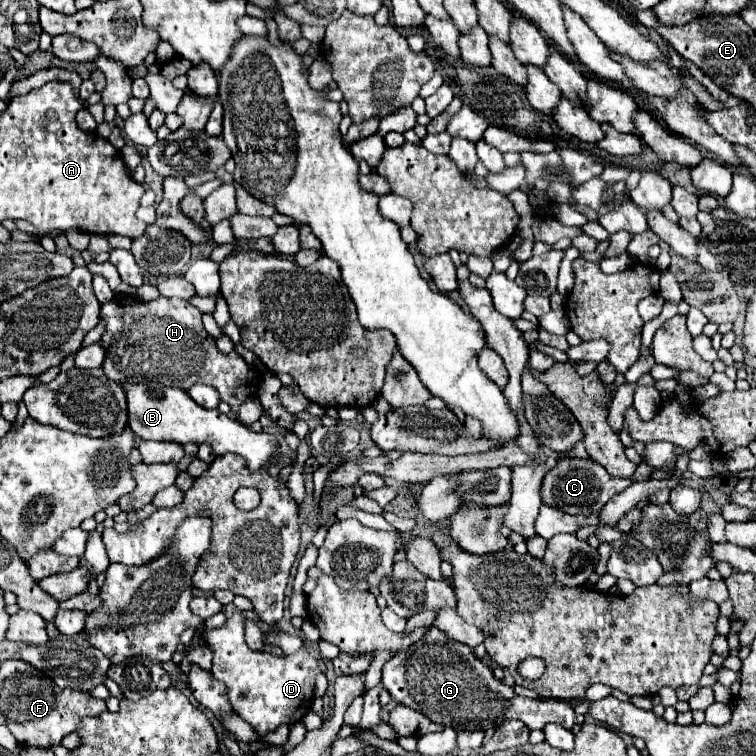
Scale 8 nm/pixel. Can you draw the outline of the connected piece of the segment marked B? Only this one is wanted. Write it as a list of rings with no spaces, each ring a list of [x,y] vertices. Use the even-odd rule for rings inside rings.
[[[122,382],[122,388],[126,392],[126,402],[128,402],[128,426],[142,440],[172,440],[178,444],[208,442],[214,446],[216,456],[224,456],[226,452],[240,454],[248,462],[250,470],[260,470],[280,452],[278,438],[274,434],[252,432],[248,426],[240,424],[238,420],[220,414],[220,410],[206,410],[198,406],[184,390],[176,390],[156,382],[150,384]]]

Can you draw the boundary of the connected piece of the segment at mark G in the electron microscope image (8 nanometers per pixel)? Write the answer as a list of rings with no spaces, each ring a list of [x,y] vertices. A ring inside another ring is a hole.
[[[428,628],[426,638],[412,644],[404,652],[398,652],[390,662],[384,664],[382,684],[392,694],[392,698],[398,700],[400,704],[426,714],[428,718],[432,718],[432,722],[440,722],[440,724],[456,728],[456,730],[488,730],[490,726],[500,726],[504,720],[512,720],[512,718],[522,720],[528,726],[528,702],[536,702],[534,712],[536,712],[538,722],[534,722],[534,724],[538,724],[538,728],[544,728],[546,724],[554,722],[554,724],[560,724],[560,726],[572,730],[574,716],[576,716],[568,702],[540,700],[540,698],[530,700],[530,698],[516,696],[512,688],[504,688],[504,684],[492,676],[492,670],[474,656],[472,648],[468,648],[460,642],[448,642],[448,638],[444,638],[444,634],[440,634],[440,630],[434,630],[434,628]]]

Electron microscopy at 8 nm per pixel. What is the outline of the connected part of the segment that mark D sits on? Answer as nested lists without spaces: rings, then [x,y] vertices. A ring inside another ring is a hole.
[[[240,612],[232,614],[226,626],[208,630],[202,636],[214,652],[212,674],[226,684],[232,710],[242,716],[256,734],[264,736],[276,730],[280,724],[292,726],[308,714],[308,706],[314,698],[316,674],[320,672],[320,668],[316,658],[310,656],[306,648],[284,658],[250,650],[244,642],[244,616]]]

